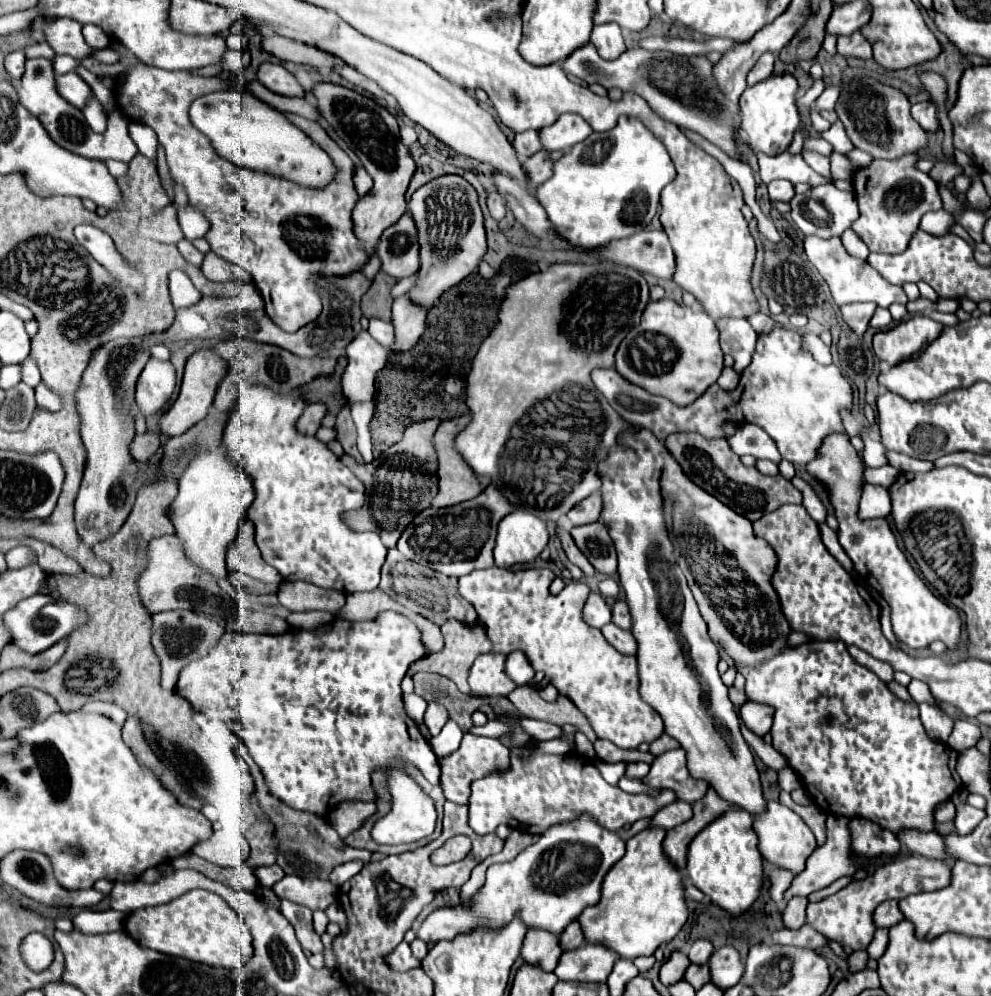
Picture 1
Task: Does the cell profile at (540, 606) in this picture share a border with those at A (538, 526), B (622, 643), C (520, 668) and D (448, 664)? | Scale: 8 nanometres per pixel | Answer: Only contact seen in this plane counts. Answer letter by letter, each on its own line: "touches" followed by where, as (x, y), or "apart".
A: touches (506, 567)
B: touches (613, 646)
C: touches (525, 657)
D: touches (486, 635)

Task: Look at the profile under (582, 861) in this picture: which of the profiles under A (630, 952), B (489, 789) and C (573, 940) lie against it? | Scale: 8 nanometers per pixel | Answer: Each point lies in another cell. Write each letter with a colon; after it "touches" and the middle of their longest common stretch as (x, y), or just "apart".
A: touches (602, 881)
B: touches (577, 820)
C: touches (567, 926)

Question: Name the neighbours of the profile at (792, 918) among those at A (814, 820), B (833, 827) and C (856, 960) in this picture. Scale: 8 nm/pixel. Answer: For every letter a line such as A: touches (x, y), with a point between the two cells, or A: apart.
A: apart
B: touches (794, 897)
C: apart

